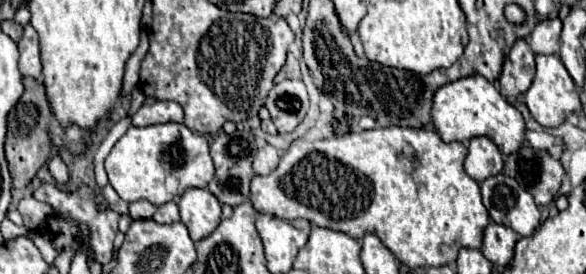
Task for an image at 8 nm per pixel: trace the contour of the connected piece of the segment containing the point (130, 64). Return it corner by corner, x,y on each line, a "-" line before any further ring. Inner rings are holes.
143,30
143,32
141,32
141,42
139,42
137,50
131,54
131,58
129,58
127,64
125,64
125,76
123,76
121,96
131,94
131,90
137,86
137,82
139,82
139,64
141,64
141,60
145,58
147,50
149,50
149,40
147,40
147,32

